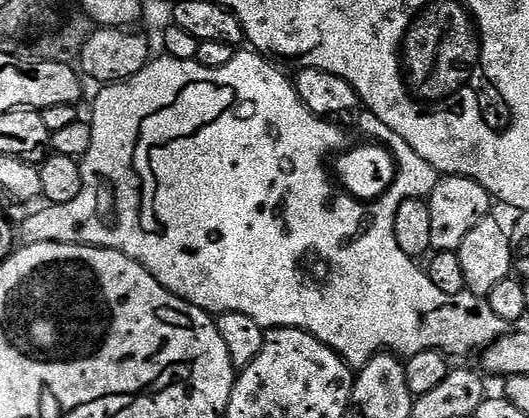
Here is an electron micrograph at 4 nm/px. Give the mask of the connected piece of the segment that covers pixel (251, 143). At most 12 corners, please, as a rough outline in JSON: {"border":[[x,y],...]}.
{"border":[[256,50],[100,89],[25,244],[127,254],[354,370],[511,325],[395,242],[438,172],[343,188]]}

